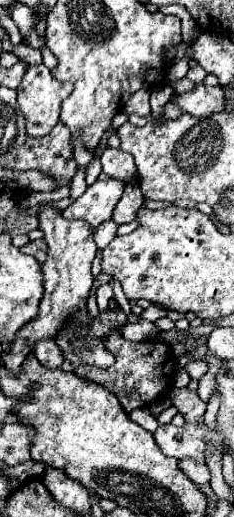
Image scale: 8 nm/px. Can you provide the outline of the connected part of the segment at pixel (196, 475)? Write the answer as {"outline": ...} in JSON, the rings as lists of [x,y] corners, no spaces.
{"outline":[[[180,461],[180,469],[196,483],[196,485],[210,485],[210,479],[212,479],[212,475],[210,475],[210,471],[208,471],[208,467],[206,465],[200,465],[200,463],[194,463],[194,461]]]}

